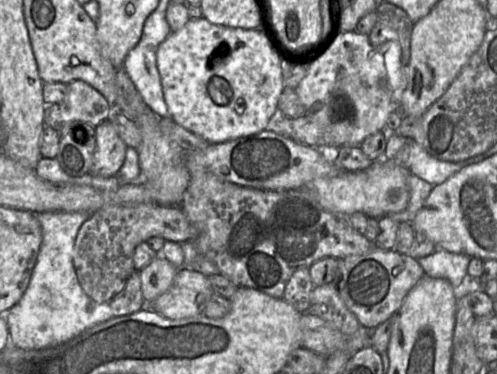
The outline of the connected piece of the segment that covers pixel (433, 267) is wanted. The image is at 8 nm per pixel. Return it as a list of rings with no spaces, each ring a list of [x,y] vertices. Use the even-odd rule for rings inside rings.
[[[436,249],[426,257],[417,259],[424,271],[424,275],[431,278],[448,280],[454,288],[471,289],[480,288],[467,286],[468,265],[471,257],[464,254]]]

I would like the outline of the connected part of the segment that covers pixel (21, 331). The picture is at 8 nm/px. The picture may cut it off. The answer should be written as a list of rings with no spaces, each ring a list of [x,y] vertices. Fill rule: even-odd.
[[[87,212],[35,213],[42,230],[42,243],[29,284],[20,300],[5,314],[9,343],[21,349],[41,349],[66,342],[84,330],[114,316],[108,302],[98,303],[82,289],[73,265],[73,250],[78,231],[91,215]]]

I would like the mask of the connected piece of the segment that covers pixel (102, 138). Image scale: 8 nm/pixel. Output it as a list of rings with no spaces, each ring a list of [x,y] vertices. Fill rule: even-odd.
[[[110,119],[96,126],[96,149],[89,173],[95,176],[112,177],[123,166],[127,145]]]

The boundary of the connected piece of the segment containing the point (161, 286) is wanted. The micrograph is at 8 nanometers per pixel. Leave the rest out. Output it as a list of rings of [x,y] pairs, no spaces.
[[[162,254],[139,270],[143,298],[149,304],[163,294],[172,284],[178,268]]]

